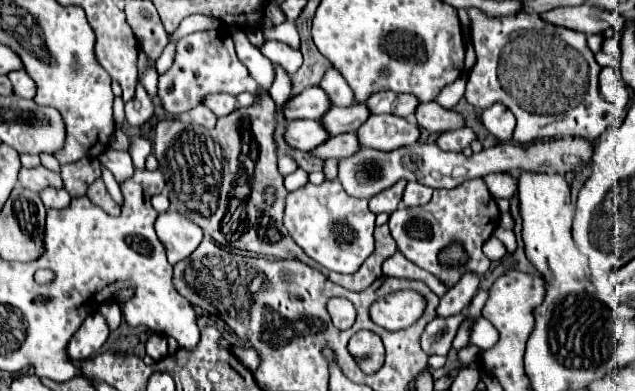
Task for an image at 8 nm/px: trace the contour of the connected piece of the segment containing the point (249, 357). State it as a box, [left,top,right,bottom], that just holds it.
[232,345,260,371]

